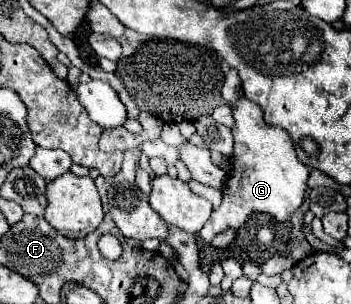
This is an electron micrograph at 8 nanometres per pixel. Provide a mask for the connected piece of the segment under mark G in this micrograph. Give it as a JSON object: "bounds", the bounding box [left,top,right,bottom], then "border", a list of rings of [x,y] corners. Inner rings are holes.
{"bounds":[199,98,309,242],"border":[[[239,98],[239,102],[233,106],[233,118],[235,152],[231,156],[231,172],[239,172],[239,176],[229,174],[223,188],[221,206],[213,210],[209,222],[201,228],[199,236],[205,242],[211,242],[213,236],[223,230],[241,228],[245,218],[255,212],[271,214],[279,222],[289,222],[291,216],[303,206],[307,194],[309,168],[299,162],[289,134],[283,128],[267,124],[263,120],[261,108],[247,98]]]}

